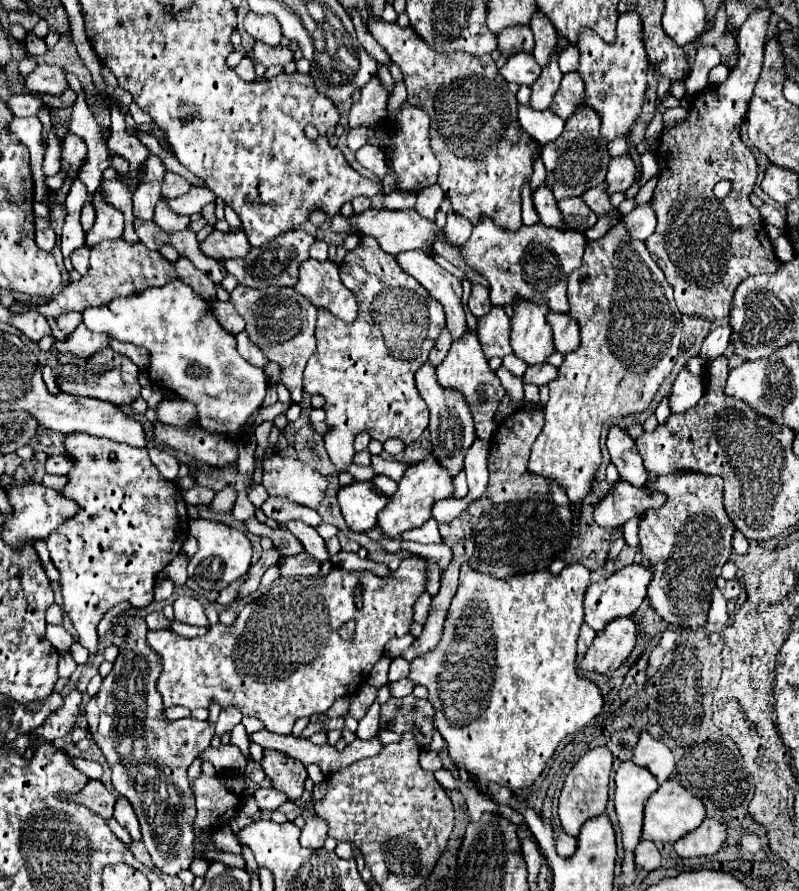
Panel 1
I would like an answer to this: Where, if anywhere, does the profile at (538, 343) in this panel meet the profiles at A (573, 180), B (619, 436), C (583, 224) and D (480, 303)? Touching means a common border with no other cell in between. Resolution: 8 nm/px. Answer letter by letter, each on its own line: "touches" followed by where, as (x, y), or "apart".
A: apart
B: apart
C: apart
D: apart

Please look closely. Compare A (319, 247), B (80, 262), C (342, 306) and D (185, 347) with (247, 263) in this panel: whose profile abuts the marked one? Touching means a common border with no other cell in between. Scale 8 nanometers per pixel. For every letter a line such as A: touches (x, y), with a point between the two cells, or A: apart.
A: touches (309, 247)
B: apart
C: touches (298, 271)
D: apart

